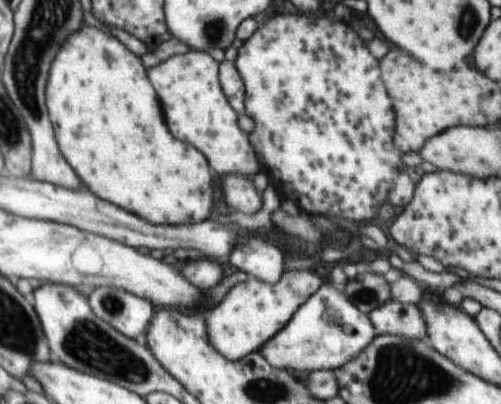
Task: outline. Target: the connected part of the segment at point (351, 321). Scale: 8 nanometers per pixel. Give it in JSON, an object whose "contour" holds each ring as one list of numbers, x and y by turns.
{"contour":[[328,282,296,311,283,330,259,347,257,353,263,355,271,367,287,369,299,376,317,370,333,371,369,347,375,339,373,329,365,314,349,303,338,286]]}

